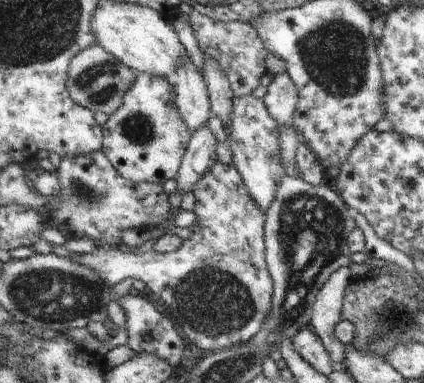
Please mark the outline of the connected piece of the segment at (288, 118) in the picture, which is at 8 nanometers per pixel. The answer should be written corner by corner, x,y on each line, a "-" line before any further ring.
285,70
273,76
272,82
268,85
268,92
262,99
278,127
295,128
295,109
299,101
299,93
293,79

